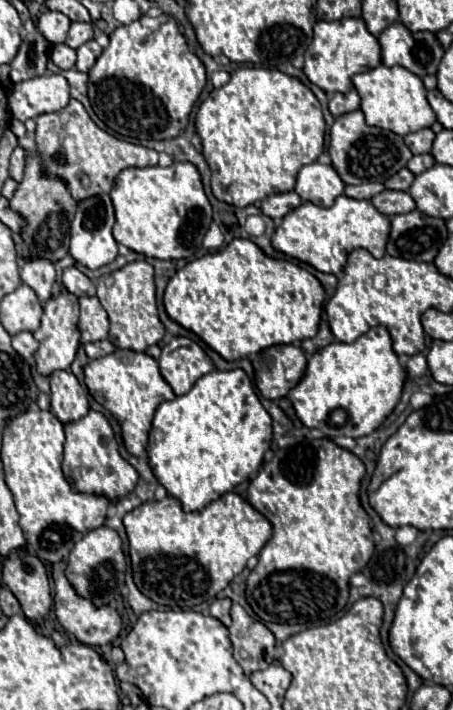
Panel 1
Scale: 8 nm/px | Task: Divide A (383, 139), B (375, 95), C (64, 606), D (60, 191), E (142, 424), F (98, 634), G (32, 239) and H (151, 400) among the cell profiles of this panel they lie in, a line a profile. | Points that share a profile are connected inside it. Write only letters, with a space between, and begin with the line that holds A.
A
B
C F
D G
E H

